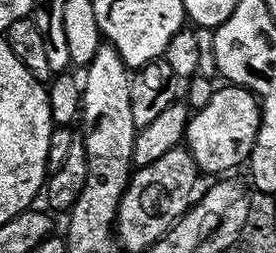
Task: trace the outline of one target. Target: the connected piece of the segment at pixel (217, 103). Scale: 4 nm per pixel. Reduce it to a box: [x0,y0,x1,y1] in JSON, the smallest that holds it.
[185,84,260,174]

